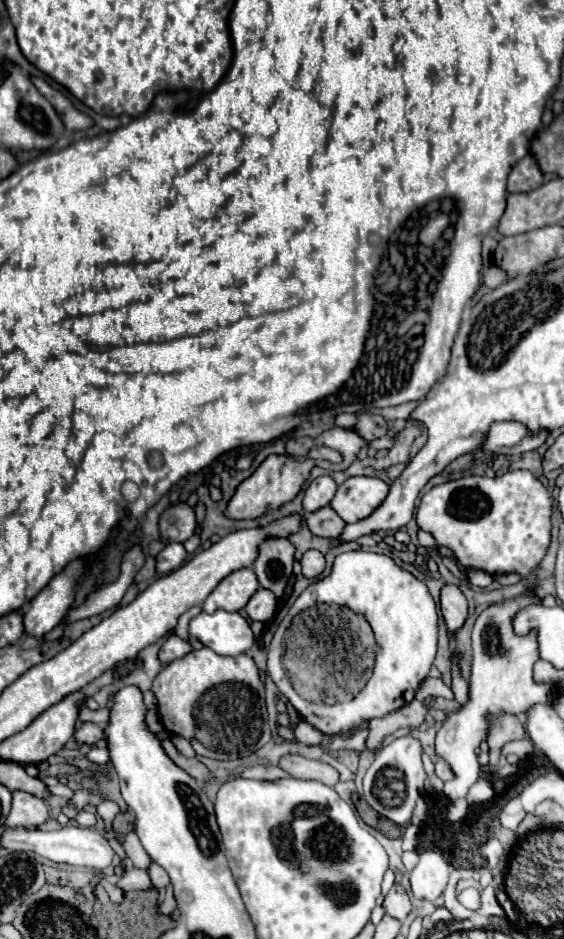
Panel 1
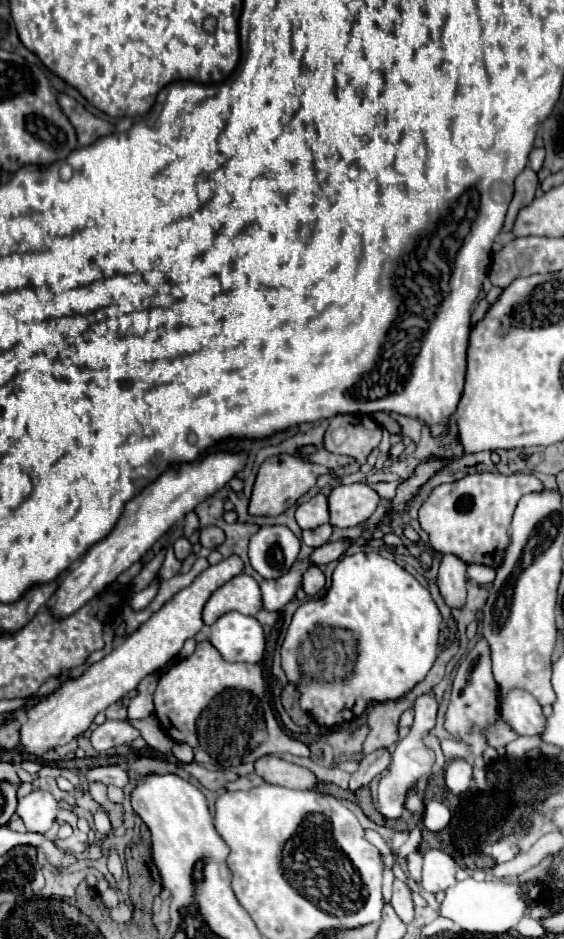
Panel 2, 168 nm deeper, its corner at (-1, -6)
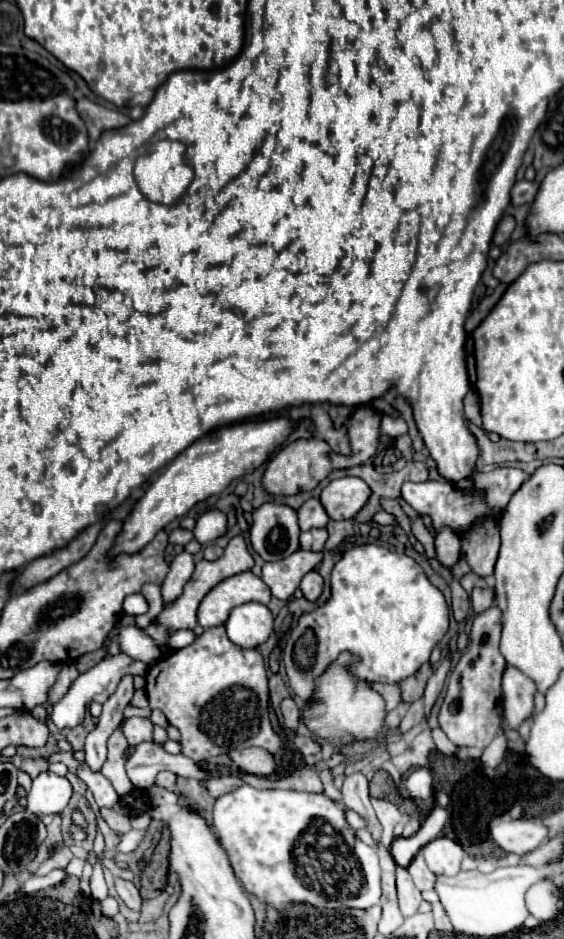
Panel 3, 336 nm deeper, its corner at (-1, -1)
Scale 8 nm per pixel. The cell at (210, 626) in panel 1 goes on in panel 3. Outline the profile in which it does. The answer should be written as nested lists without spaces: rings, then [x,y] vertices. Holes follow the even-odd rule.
[[[243,603],[235,607],[225,623],[229,639],[239,647],[259,647],[273,631],[273,615],[263,603]]]

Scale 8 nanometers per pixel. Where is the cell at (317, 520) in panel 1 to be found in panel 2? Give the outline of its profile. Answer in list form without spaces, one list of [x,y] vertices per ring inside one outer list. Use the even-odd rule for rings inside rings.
[[[321,524],[321,528],[313,528],[313,530],[303,530],[303,542],[311,548],[319,548],[323,544],[329,542],[331,538],[331,532],[333,532],[333,526],[331,524]]]

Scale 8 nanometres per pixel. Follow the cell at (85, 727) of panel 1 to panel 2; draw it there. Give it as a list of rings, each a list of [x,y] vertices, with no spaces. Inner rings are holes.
[[[107,720],[105,724],[93,730],[91,744],[97,752],[105,752],[109,748],[129,744],[137,736],[139,736],[139,730],[135,730],[127,720]]]

